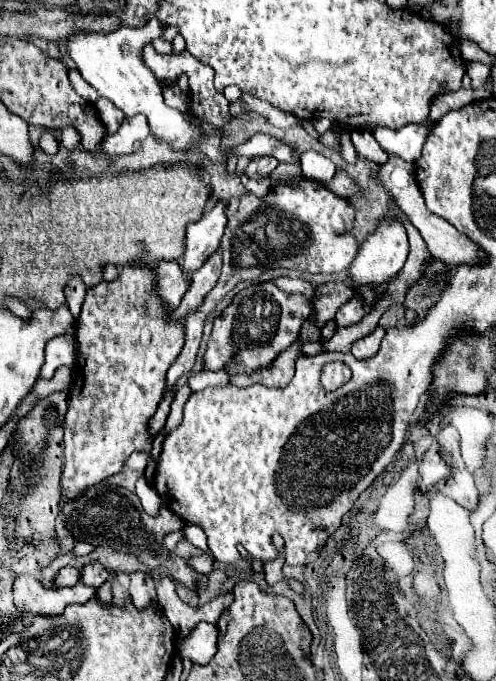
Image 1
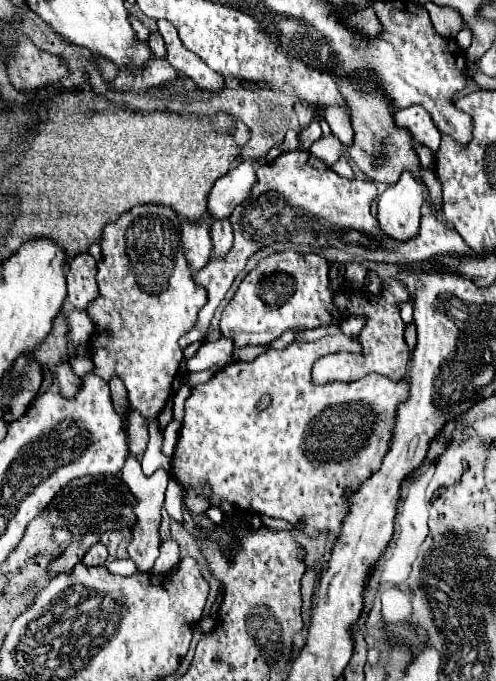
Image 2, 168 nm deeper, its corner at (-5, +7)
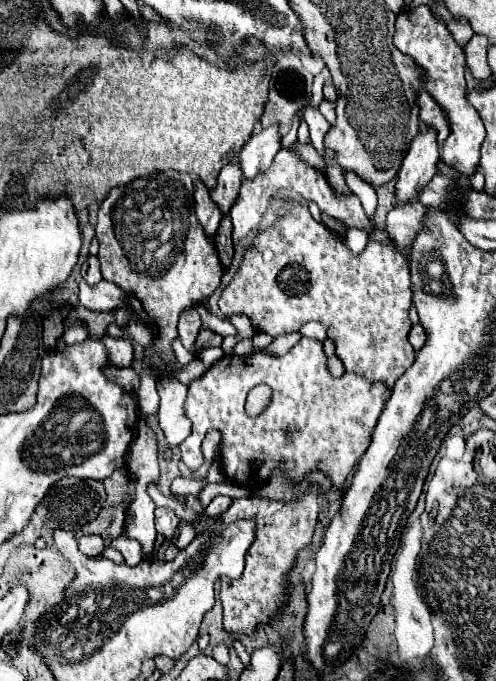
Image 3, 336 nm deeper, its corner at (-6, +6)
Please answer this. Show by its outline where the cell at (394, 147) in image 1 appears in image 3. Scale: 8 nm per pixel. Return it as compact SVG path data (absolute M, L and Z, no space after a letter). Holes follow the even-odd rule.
M425 91L419 93L417 107L419 107L419 119L421 119L423 127L435 127L435 133L439 135L439 145L441 145L447 139L447 135L449 135L447 119L443 119L445 115L443 115L441 107L437 107L437 103Z

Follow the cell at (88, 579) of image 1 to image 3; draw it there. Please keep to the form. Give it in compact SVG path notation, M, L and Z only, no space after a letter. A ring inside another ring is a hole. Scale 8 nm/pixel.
M87 535L79 539L79 551L87 557L97 557L105 549L105 541L99 535Z

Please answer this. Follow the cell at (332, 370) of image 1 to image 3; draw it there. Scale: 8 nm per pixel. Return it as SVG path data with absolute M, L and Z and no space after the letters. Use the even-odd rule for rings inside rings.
M285 203L285 213L279 223L257 235L253 247L245 253L237 275L219 299L219 309L225 317L247 315L255 331L269 333L271 337L299 331L301 325L309 321L327 323L329 337L337 343L335 353L343 361L345 371L357 373L371 381L383 381L389 389L393 389L395 381L415 361L415 351L407 341L407 333L411 329L407 315L411 295L409 265L401 253L379 241L369 241L361 255L353 255L339 235L313 221L307 205Z

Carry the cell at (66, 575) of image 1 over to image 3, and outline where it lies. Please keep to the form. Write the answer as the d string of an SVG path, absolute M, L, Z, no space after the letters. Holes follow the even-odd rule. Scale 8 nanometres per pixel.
M117 505L111 509L101 509L99 517L77 531L77 539L83 535L101 535L103 539L117 539L123 533L123 519L125 519L125 505Z

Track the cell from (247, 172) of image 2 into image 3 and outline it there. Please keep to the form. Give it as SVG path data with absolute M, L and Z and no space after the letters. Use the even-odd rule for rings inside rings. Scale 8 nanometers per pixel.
M277 125L267 127L259 133L253 133L251 139L243 145L239 153L239 169L243 171L243 179L253 179L259 171L271 167L273 157L281 149Z

